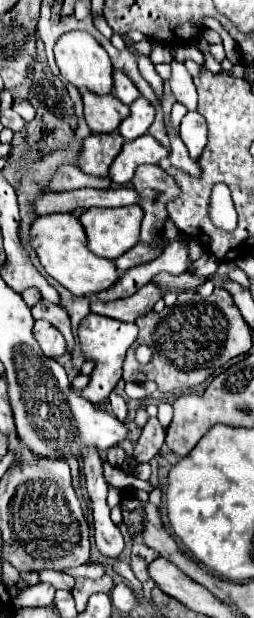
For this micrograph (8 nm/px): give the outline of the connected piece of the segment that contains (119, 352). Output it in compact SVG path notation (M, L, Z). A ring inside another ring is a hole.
M90 313L88 317L84 317L80 321L80 325L78 325L80 349L82 349L84 359L94 363L94 371L90 375L90 385L80 391L82 397L86 397L92 403L100 403L112 393L116 383L122 379L122 363L124 363L126 351L134 343L136 335L138 335L138 327L134 323L122 323L116 319L108 319L104 315Z

